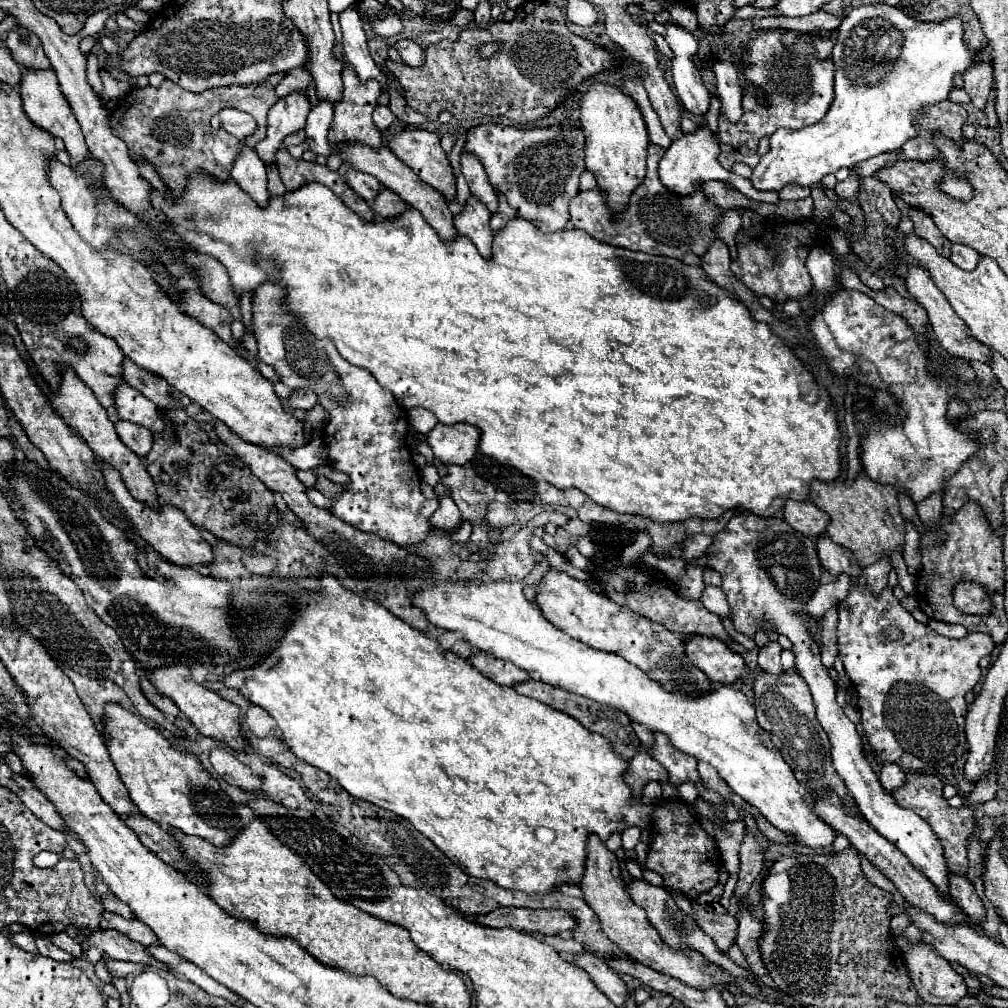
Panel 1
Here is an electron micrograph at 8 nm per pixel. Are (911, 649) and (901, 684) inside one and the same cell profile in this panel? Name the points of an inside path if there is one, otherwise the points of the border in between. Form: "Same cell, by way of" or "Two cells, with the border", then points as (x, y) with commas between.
Same cell, by way of (915, 673), (910, 689)

